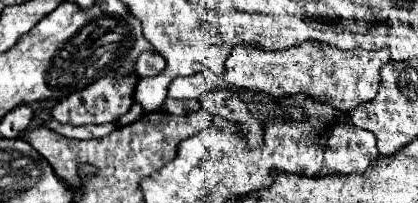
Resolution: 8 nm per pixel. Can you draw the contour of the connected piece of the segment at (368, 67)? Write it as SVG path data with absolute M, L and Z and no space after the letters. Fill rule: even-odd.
M234 47L226 59L224 75L198 73L190 77L178 77L170 83L168 97L174 99L200 99L212 89L250 89L274 99L292 97L304 93L316 101L326 101L330 107L348 113L364 101L376 97L380 87L380 69L390 61L390 51L366 51L355 48L343 51L336 47L289 47L282 51L262 51L256 47Z

